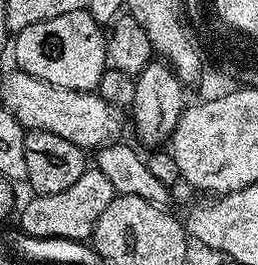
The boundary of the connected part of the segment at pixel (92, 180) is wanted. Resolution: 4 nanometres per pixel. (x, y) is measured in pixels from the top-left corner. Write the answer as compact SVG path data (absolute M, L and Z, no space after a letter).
M89 169L69 189L61 189L61 193L35 195L23 207L19 215L18 230L33 238L67 238L87 241L95 232L97 217L105 213L109 201L115 199L113 185L109 185L109 177L98 169Z

